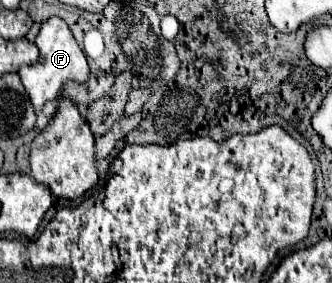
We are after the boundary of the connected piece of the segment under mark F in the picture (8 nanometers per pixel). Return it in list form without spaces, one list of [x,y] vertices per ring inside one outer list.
[[[48,18],[40,32],[38,32],[38,42],[36,42],[38,50],[40,50],[40,58],[36,64],[32,66],[22,66],[18,70],[18,76],[30,96],[30,102],[34,106],[34,110],[42,110],[42,106],[46,102],[52,102],[66,80],[76,80],[76,82],[86,82],[90,72],[88,72],[88,62],[86,62],[86,56],[82,52],[82,48],[78,46],[78,42],[74,40],[68,24],[62,20],[62,18]]]

